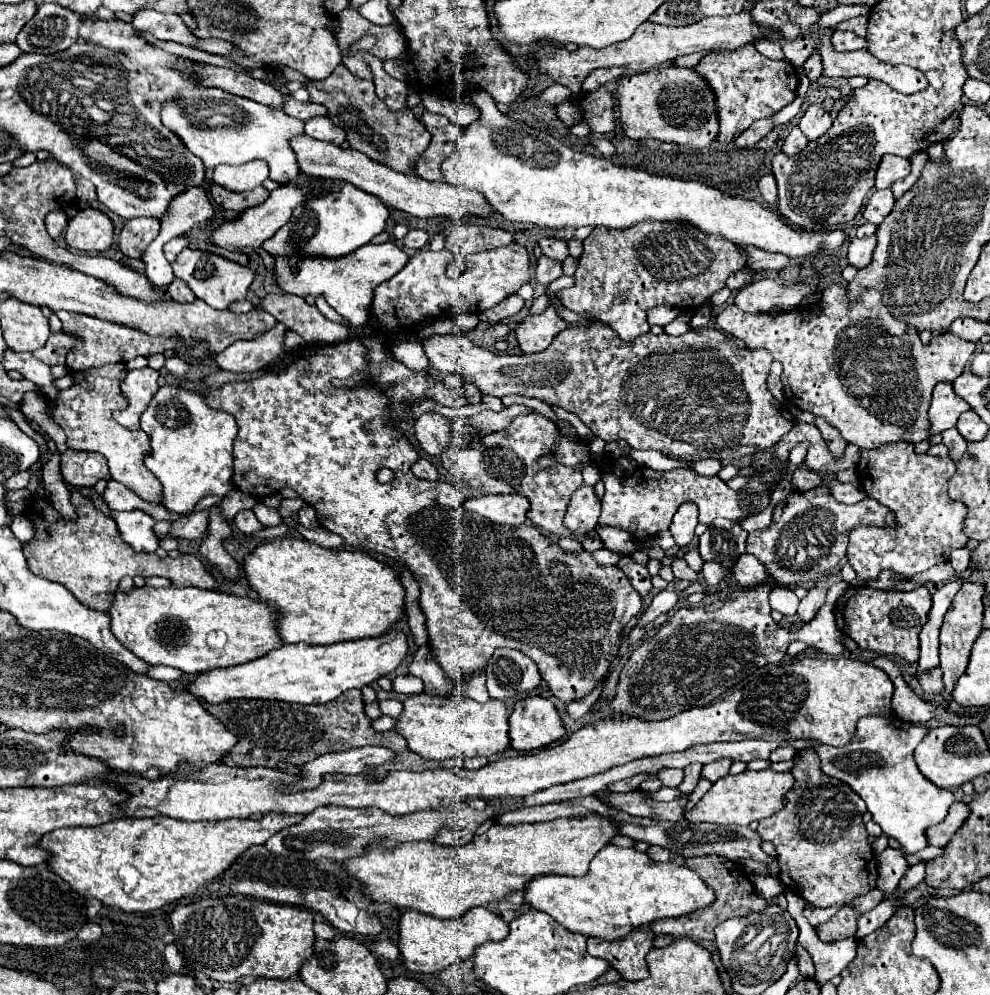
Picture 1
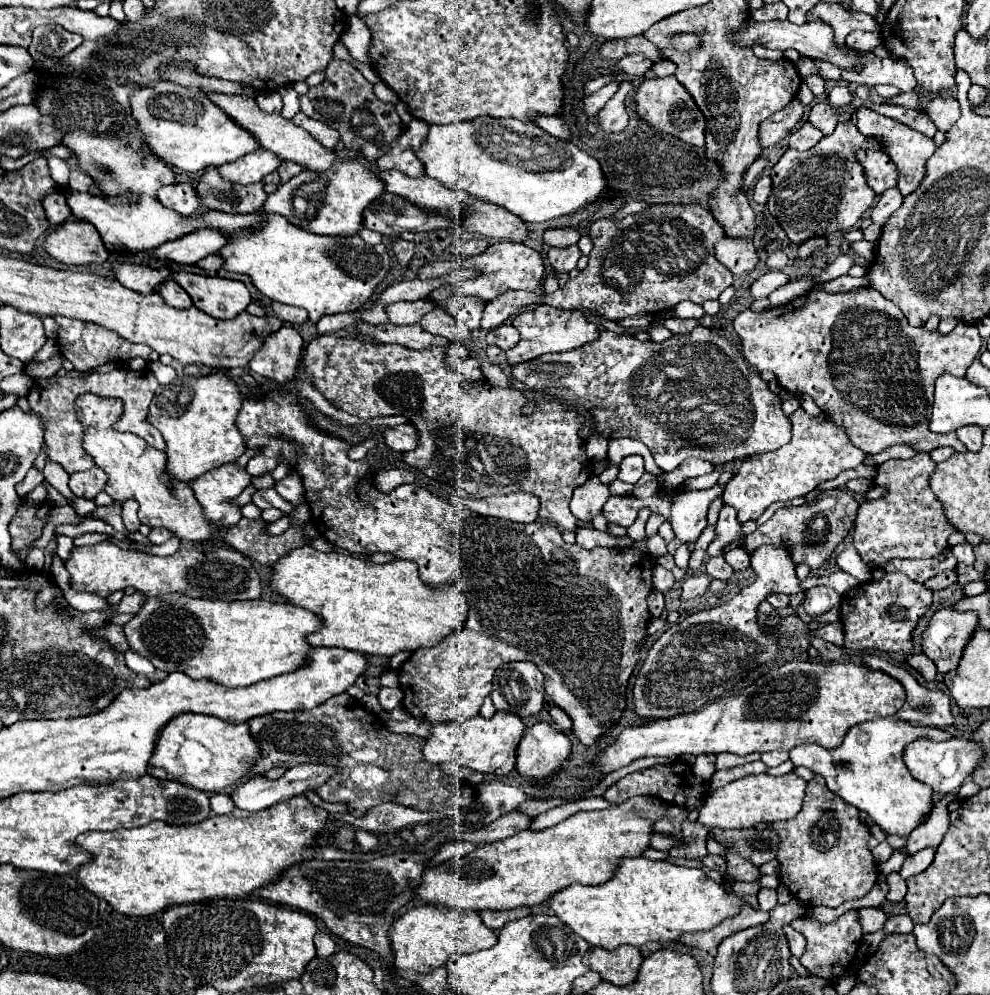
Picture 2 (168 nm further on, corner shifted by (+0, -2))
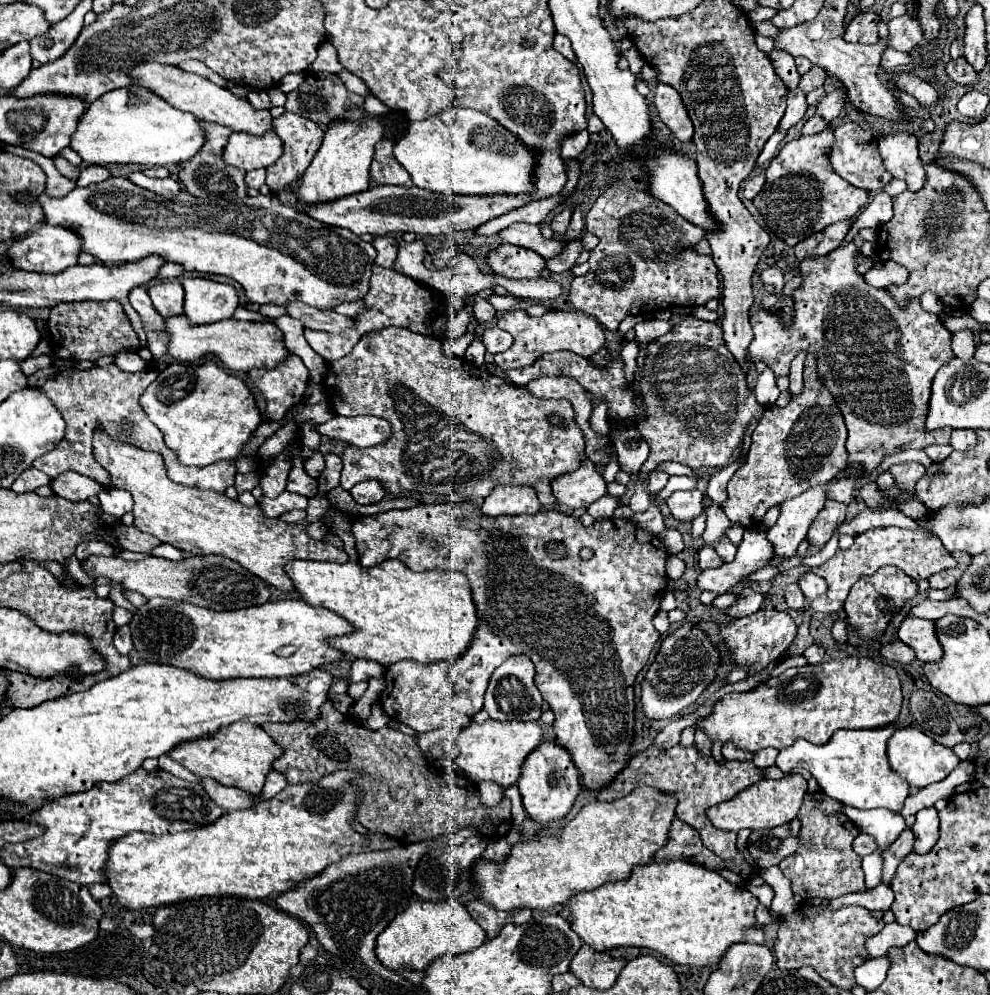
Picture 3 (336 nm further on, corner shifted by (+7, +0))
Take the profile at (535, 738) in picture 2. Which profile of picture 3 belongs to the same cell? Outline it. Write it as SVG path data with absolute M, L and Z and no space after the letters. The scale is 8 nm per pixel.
M550 742L550 744L538 746L538 750L534 750L530 758L526 758L526 766L522 768L522 778L518 780L518 788L528 816L534 822L548 824L554 820L562 820L570 812L582 786L580 786L578 770L570 760L570 754L558 744Z

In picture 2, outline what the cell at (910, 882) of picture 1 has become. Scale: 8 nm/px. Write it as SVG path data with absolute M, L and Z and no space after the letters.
M925 848L913 856L909 856L901 868L901 876L907 880L911 876L917 876L921 874L923 870L927 870L927 866L933 862L933 856L935 856L935 848Z

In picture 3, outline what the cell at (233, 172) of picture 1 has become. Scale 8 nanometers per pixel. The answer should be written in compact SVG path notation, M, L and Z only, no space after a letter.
M268 130L264 136L232 132L224 148L224 160L244 172L268 168L278 156L282 156L282 140L274 130Z

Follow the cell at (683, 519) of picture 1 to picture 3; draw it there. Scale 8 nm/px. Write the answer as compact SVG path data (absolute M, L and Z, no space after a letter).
M688 490L688 492L674 492L668 500L670 512L678 522L692 522L702 512L702 492Z

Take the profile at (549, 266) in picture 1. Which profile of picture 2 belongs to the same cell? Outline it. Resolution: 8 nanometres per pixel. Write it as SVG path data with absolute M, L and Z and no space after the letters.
M573 246L573 248L551 248L547 252L547 260L549 260L549 264L557 276L569 274L577 266L579 256L581 256L581 252L577 246Z

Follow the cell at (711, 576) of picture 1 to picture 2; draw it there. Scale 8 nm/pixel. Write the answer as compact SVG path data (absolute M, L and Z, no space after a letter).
M723 556L719 558L709 558L709 562L705 564L707 568L707 576L709 578L719 578L719 580L729 580L733 576L733 568L725 562Z

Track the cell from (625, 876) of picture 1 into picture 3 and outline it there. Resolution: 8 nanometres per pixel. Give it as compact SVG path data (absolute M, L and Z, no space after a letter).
M652 862L650 866L636 866L628 880L606 882L592 892L574 896L566 906L570 908L570 922L576 934L598 952L612 950L616 946L650 948L666 956L672 964L696 968L716 968L732 944L744 942L744 930L758 928L754 918L758 906L756 896L736 884L730 884L718 872L702 870L702 866L694 866L690 862Z

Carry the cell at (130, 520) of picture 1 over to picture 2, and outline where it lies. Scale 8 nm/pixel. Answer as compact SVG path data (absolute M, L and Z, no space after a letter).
M135 500L123 502L123 514L121 514L121 518L123 518L123 524L125 524L125 528L127 528L129 534L139 532L141 522L139 522L139 518L137 518L137 502L135 502Z

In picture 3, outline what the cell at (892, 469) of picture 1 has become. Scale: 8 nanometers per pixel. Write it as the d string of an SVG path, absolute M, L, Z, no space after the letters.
M904 462L904 464L892 466L890 472L896 478L896 484L900 486L902 494L908 496L908 492L912 492L914 486L916 486L916 482L924 476L926 468L920 462Z

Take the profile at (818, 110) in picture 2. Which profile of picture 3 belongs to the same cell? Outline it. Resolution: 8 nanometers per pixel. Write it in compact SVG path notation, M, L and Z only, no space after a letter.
M836 88L836 90L828 92L828 94L818 102L816 112L818 112L822 118L828 118L828 122L830 122L830 120L838 118L840 110L844 108L844 104L846 104L846 90Z

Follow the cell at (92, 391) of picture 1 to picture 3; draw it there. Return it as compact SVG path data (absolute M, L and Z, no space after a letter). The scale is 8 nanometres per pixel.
M102 430L94 434L94 458L110 472L114 488L128 490L134 498L134 526L140 532L152 534L158 540L172 544L178 550L192 554L220 554L232 558L248 572L262 578L266 584L282 590L294 592L294 584L284 572L290 560L318 560L318 562L348 562L344 550L310 538L306 526L310 520L298 524L286 524L280 518L268 518L262 514L260 506L244 506L238 500L228 498L224 492L198 490L172 482L166 476L164 458L158 452L138 450L130 444L116 444Z

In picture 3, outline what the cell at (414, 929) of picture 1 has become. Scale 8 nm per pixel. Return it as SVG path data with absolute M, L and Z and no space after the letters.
M414 902L402 914L398 914L390 926L376 940L376 956L388 970L410 968L424 970L434 958L444 954L464 954L486 942L480 926L470 918L468 910L456 902Z

